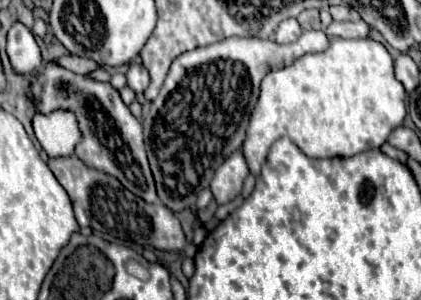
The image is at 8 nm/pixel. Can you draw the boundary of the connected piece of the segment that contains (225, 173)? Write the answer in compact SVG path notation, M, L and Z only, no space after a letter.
M237 149L215 171L215 177L211 181L211 191L213 191L215 201L219 205L223 205L223 203L229 203L231 199L235 199L241 193L241 185L243 185L243 181L245 181L247 175L249 175L247 161L243 157L243 151Z

